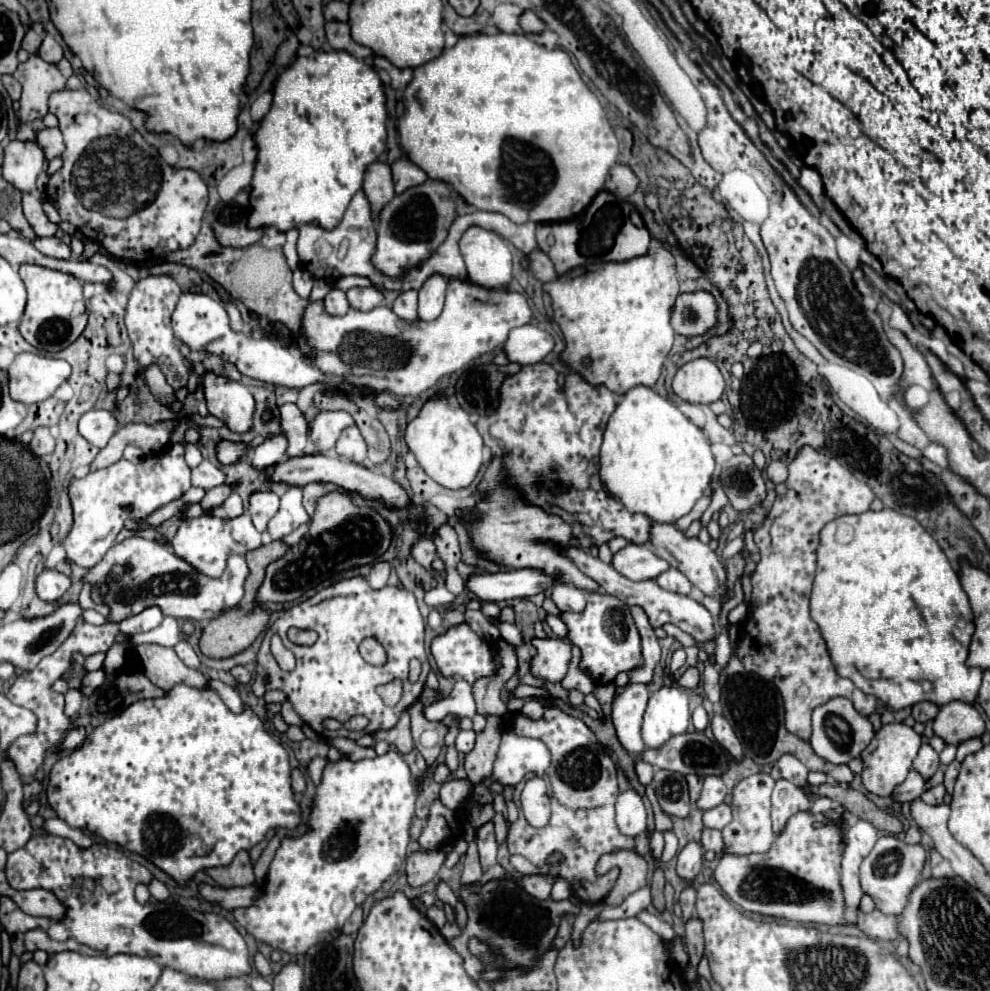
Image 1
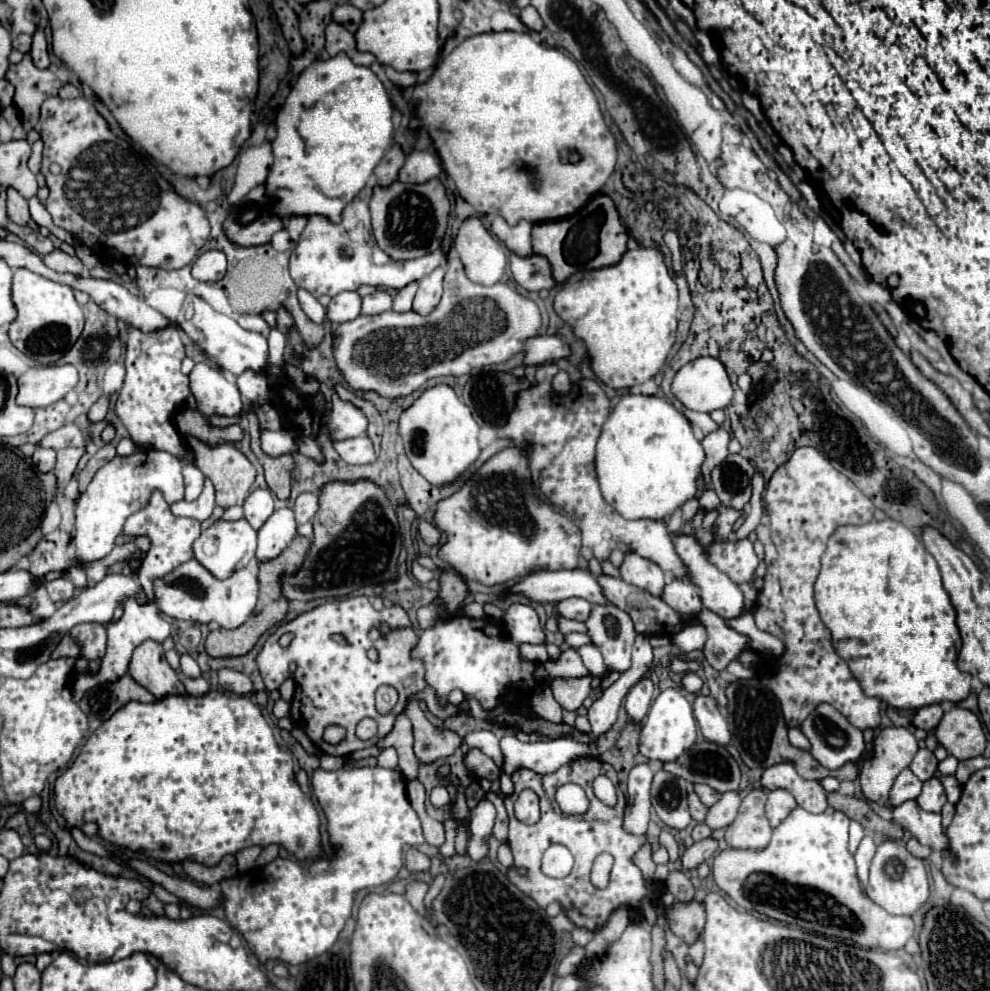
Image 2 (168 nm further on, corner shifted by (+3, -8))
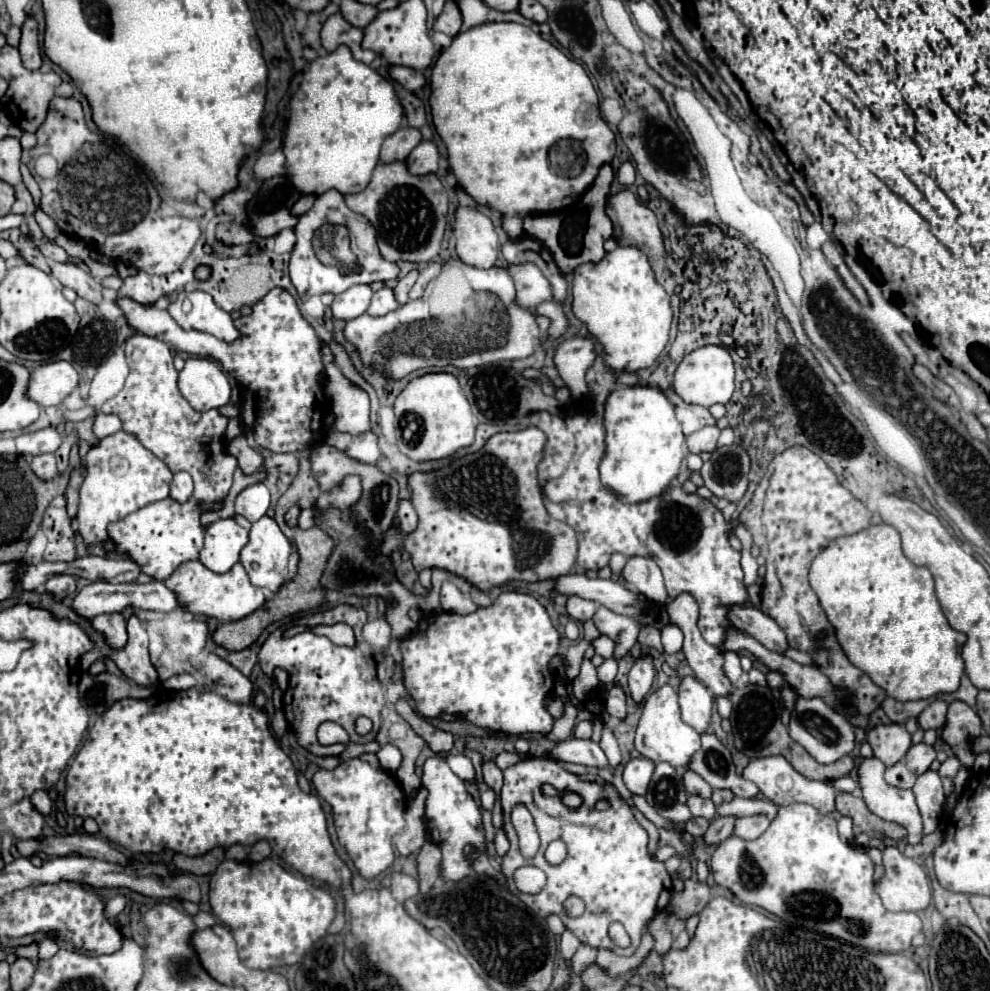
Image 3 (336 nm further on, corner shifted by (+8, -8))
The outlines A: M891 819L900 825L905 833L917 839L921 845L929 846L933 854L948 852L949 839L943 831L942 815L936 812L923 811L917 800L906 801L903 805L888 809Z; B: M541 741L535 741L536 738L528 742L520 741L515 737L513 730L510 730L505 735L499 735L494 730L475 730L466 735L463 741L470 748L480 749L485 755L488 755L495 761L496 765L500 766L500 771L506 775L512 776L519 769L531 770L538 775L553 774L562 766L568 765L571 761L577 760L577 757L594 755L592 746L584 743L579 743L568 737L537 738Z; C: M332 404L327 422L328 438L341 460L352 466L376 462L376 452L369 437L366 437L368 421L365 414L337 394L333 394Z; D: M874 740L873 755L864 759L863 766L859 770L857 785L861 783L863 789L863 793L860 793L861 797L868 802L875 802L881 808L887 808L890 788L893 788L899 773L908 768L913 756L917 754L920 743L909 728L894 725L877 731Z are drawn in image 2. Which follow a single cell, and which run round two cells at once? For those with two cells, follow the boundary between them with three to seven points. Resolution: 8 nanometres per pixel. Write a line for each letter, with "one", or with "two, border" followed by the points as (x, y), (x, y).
A: one
B: two, border (499, 735), (498, 747), (502, 755), (501, 765)
C: two, border (365, 434), (349, 438), (333, 442)
D: one

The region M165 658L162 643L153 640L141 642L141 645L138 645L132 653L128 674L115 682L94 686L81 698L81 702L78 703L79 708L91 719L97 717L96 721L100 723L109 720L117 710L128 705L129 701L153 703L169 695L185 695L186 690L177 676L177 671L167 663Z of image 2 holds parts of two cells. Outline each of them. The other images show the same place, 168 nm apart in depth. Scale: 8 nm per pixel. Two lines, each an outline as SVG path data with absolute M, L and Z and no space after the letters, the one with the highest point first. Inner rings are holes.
M141 642L132 653L128 674L158 699L169 695L185 695L186 690L178 673L167 663L162 643Z
M127 674L115 682L94 686L81 698L79 708L91 719L97 717L97 723L109 720L117 710L129 701L153 703L156 698L148 689L134 681L133 676Z

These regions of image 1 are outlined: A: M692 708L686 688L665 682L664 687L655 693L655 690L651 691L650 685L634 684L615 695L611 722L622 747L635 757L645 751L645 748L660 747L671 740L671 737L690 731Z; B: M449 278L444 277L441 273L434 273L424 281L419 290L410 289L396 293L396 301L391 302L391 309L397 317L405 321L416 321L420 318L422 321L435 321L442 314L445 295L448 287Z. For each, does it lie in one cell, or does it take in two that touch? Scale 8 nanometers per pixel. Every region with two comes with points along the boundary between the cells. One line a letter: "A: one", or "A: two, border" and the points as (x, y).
A: two, border (651, 691), (642, 715), (640, 727), (640, 735), (645, 747)
B: two, border (418, 290), (416, 305), (418, 317)

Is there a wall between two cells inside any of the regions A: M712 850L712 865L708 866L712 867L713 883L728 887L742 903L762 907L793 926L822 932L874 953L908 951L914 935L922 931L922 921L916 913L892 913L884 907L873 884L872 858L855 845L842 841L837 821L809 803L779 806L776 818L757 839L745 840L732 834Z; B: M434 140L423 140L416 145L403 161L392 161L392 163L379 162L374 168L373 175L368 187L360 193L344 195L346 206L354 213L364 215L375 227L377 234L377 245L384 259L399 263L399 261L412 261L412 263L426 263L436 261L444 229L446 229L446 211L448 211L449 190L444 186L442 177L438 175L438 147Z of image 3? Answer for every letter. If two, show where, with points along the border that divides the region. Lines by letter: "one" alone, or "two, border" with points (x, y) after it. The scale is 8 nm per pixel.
A: one
B: two, border (405, 159), (407, 168), (413, 174), (426, 174), (428, 172), (437, 174)

